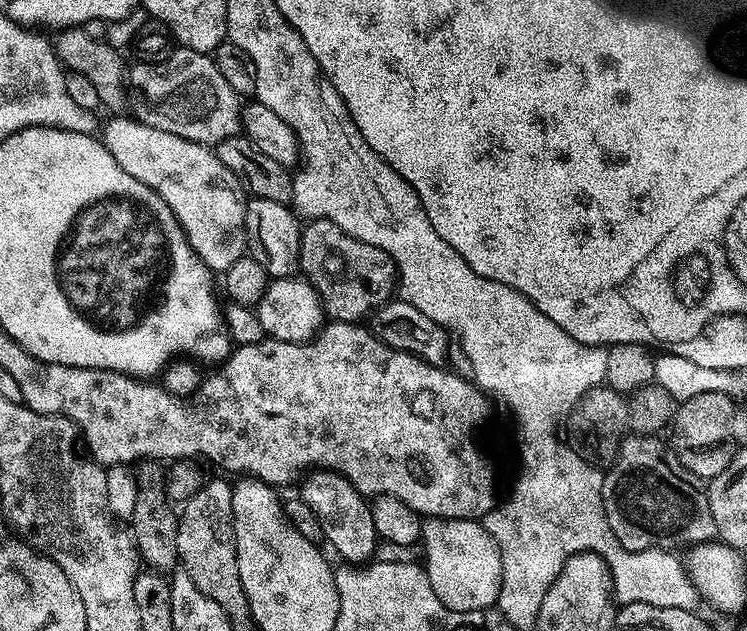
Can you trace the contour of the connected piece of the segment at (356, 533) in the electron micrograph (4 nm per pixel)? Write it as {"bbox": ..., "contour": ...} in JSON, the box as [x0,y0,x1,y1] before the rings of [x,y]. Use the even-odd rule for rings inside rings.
{"bbox":[302,470,378,566],"contour":[[[316,470],[309,476],[312,477],[308,481],[303,481],[305,484],[302,499],[318,514],[318,522],[322,522],[324,540],[335,545],[342,560],[349,565],[360,566],[371,561],[371,556],[375,552],[377,555],[378,552],[378,537],[371,503],[361,496],[358,489],[345,476],[340,476],[337,472]]]}

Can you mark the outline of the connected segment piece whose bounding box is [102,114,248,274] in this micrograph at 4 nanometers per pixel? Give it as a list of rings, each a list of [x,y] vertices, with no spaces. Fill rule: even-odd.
[[[128,114],[113,116],[116,117],[104,128],[102,143],[114,154],[114,162],[160,195],[182,226],[194,254],[209,270],[216,274],[230,270],[238,258],[246,255],[248,242],[244,233],[246,189],[240,179],[222,166],[207,144],[154,130],[154,126],[146,126]]]

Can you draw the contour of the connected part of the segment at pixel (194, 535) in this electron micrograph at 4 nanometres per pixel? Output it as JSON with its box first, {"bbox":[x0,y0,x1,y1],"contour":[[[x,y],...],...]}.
{"bbox":[178,479,247,610],"contour":[[[209,479],[178,512],[178,554],[183,567],[191,573],[200,590],[222,610],[244,608],[247,600],[242,590],[242,578],[238,578],[236,535],[232,517],[233,485],[224,480]]]}

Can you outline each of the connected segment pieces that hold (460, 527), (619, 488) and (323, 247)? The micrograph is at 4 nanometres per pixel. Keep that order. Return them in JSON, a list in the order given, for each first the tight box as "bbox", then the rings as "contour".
[{"bbox":[422,518,497,610],"contour":[[[428,518],[422,524],[422,552],[426,563],[426,571],[430,578],[430,586],[434,586],[434,592],[438,594],[438,598],[443,604],[453,610],[459,609],[459,604],[464,604],[468,600],[468,596],[472,596],[476,592],[476,572],[480,572],[484,568],[484,555],[487,552],[495,553],[497,551],[496,539],[488,533],[488,529],[484,527],[479,520],[438,520]]]},{"bbox":[604,434,717,552],"contour":[[[629,434],[620,447],[620,457],[604,472],[604,513],[614,538],[626,550],[645,552],[651,548],[685,550],[717,539],[714,514],[710,514],[710,498],[705,481],[686,470],[675,451],[663,439],[654,436]]]},{"bbox":[299,220,397,322],"contour":[[[308,220],[303,225],[299,271],[320,295],[320,307],[336,322],[363,321],[381,304],[388,303],[397,287],[396,264],[381,248],[347,236],[329,220]]]}]

